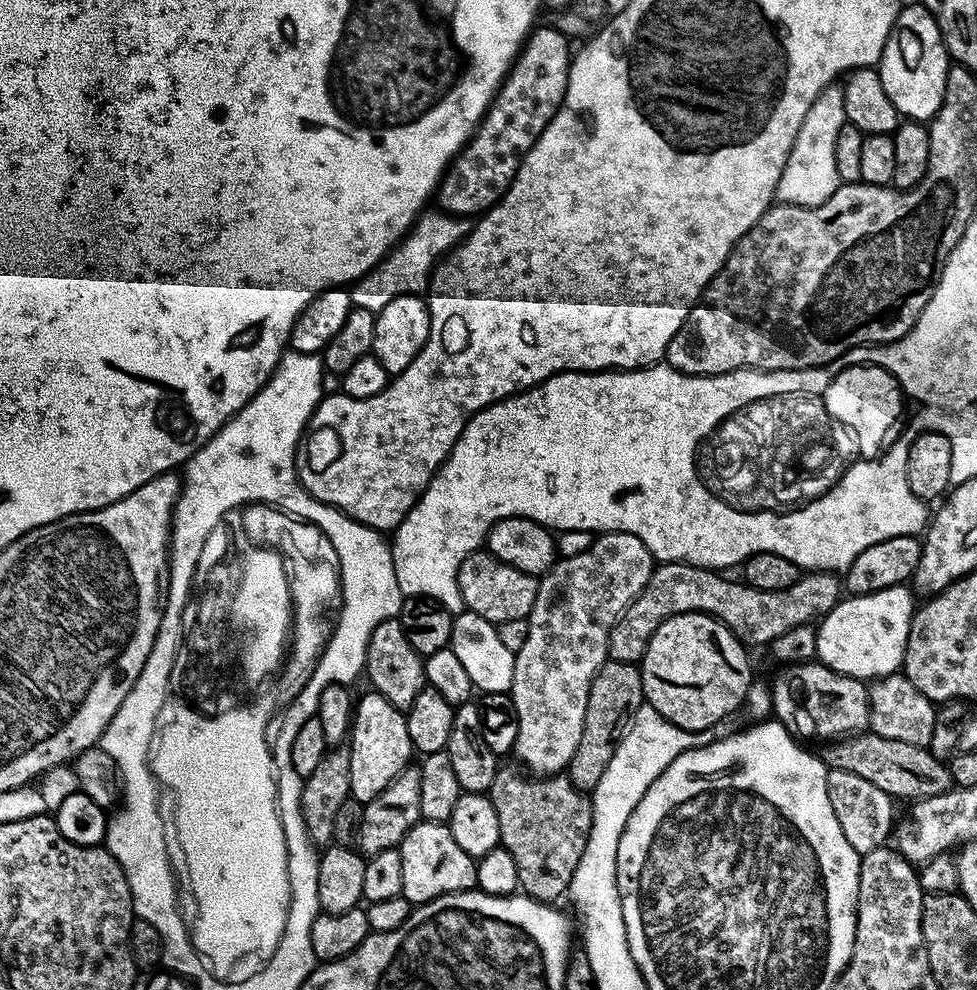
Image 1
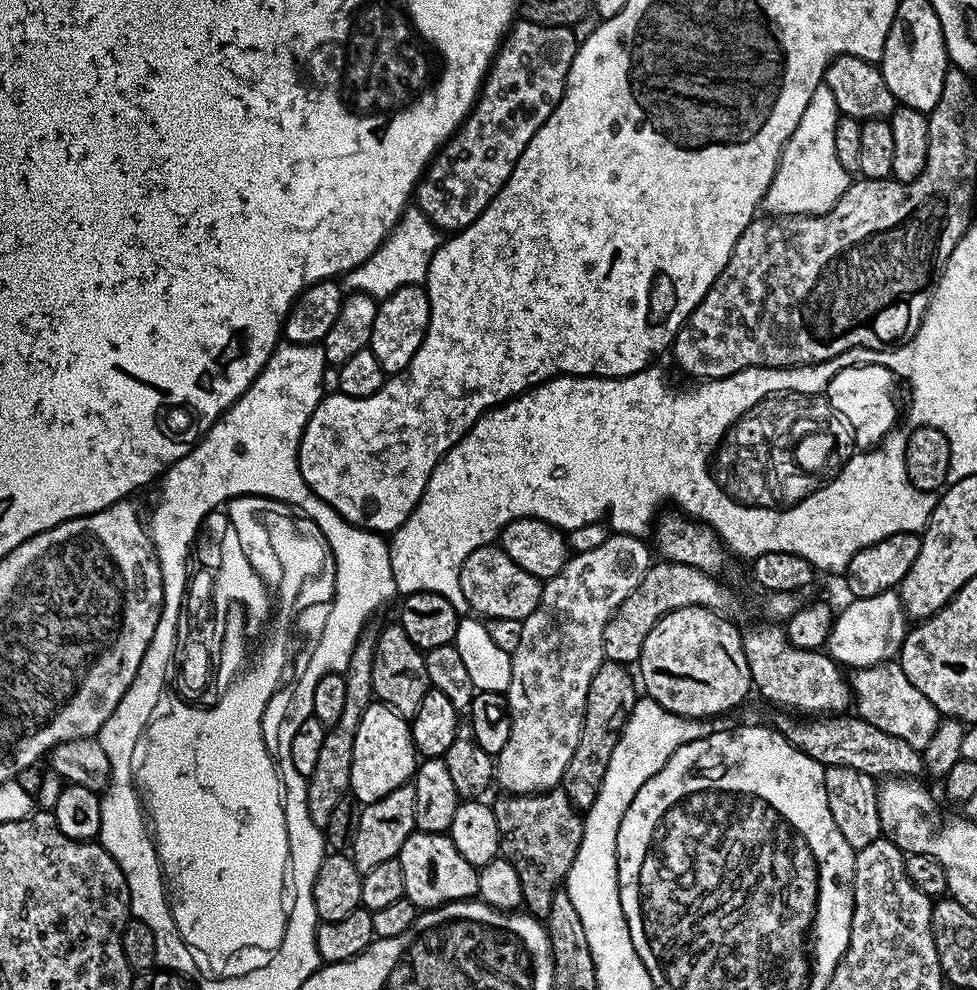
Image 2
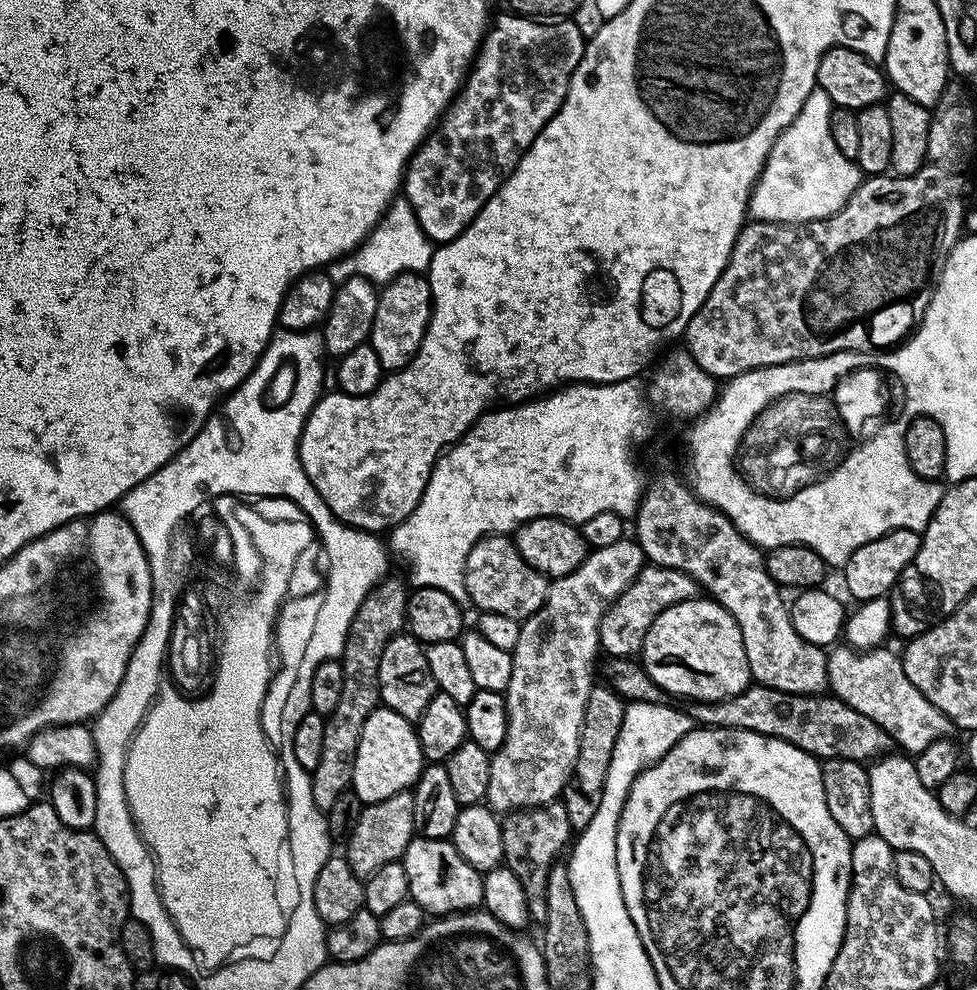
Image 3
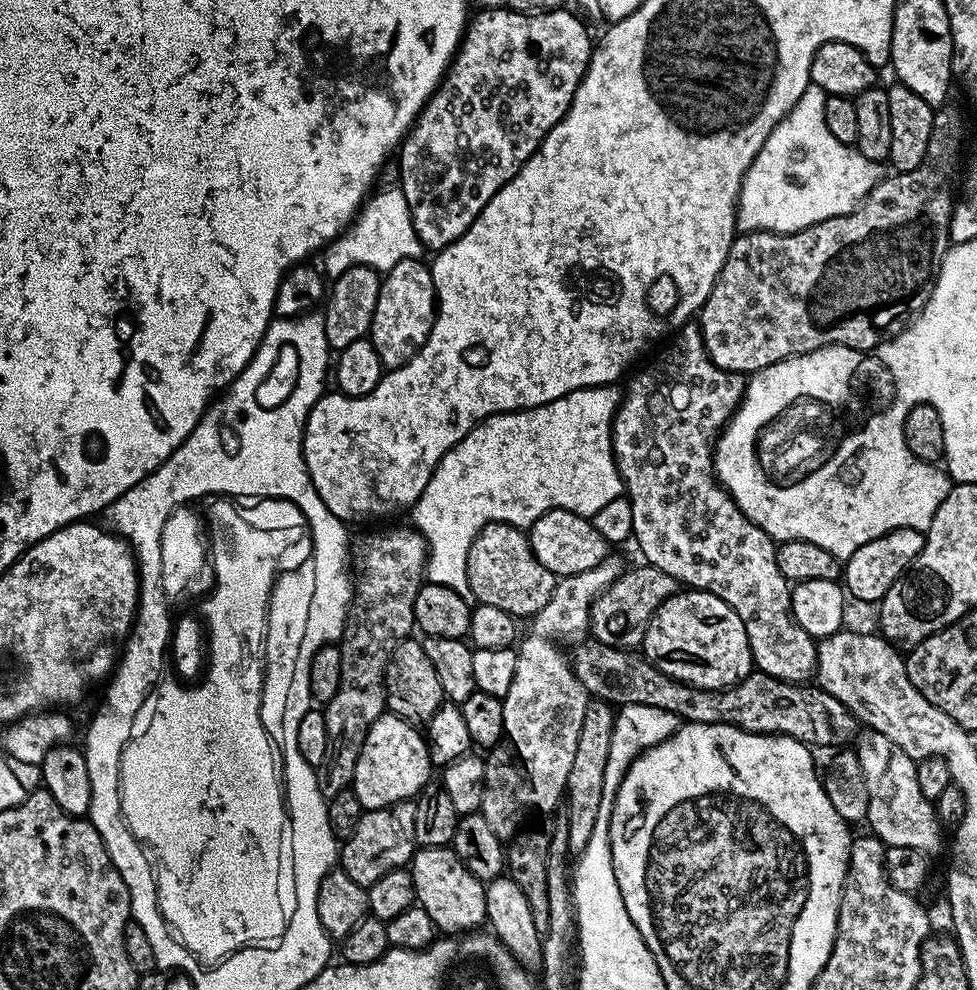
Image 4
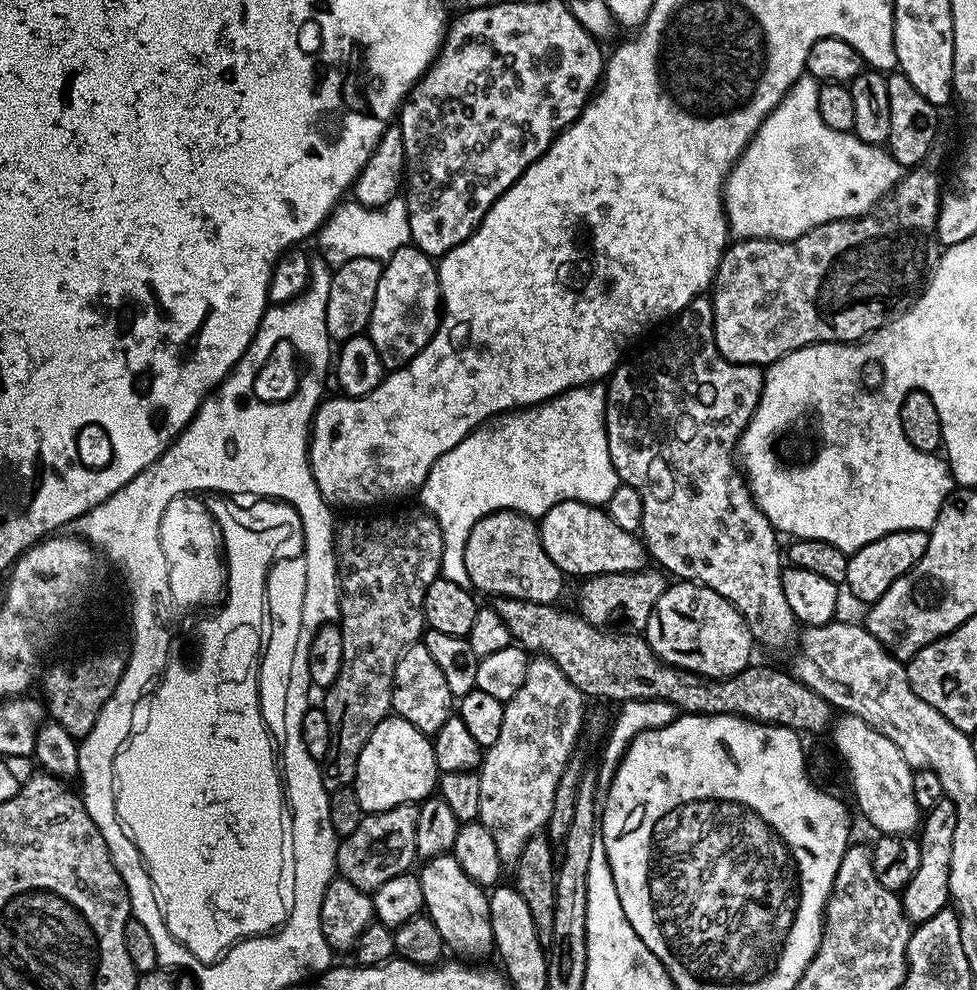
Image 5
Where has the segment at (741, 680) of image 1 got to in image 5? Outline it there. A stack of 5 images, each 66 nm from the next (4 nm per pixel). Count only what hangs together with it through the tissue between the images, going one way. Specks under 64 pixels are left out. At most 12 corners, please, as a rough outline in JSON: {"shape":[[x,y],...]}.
{"shape":[[672,582],[642,633],[665,664],[724,680],[752,631],[705,584]]}

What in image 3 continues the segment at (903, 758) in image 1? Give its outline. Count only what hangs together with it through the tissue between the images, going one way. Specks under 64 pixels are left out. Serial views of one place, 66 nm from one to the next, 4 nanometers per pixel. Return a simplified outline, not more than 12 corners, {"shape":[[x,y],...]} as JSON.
{"shape":[[753,682],[697,725],[773,736],[821,761],[872,762],[892,737],[831,694]]}

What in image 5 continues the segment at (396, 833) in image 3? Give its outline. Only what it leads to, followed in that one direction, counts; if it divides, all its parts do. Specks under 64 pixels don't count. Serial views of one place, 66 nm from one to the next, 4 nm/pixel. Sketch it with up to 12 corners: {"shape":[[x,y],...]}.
{"shape":[[416,804],[359,817],[336,872],[363,892],[417,863]]}

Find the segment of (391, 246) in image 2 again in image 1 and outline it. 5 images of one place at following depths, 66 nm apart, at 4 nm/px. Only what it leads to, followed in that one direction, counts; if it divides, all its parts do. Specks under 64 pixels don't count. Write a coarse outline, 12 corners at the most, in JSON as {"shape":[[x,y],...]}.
{"shape":[[421,212],[383,262],[351,285],[378,313],[427,293],[436,265],[470,231],[465,217]]}

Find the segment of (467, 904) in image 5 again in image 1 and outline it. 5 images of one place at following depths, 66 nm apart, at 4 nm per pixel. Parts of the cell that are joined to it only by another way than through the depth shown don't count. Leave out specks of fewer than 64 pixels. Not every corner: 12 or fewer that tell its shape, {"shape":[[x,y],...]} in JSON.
{"shape":[[447,823],[398,847],[402,894],[419,906],[476,888],[476,860]]}

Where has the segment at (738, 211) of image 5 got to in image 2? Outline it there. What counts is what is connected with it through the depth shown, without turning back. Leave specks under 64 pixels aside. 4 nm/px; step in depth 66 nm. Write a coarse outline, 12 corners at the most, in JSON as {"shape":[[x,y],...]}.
{"shape":[[814,90],[763,207],[817,216],[848,189],[834,94]]}

